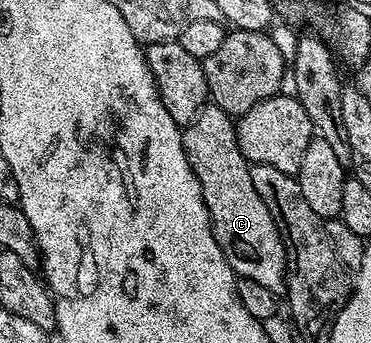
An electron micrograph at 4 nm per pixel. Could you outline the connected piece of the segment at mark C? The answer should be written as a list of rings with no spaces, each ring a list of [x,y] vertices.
[[[207,107],[182,130],[187,158],[203,192],[203,202],[211,216],[211,228],[231,269],[239,277],[253,279],[276,295],[287,292],[289,258],[269,207],[261,203],[253,187],[251,165],[241,151],[235,134],[236,122],[221,109]]]

